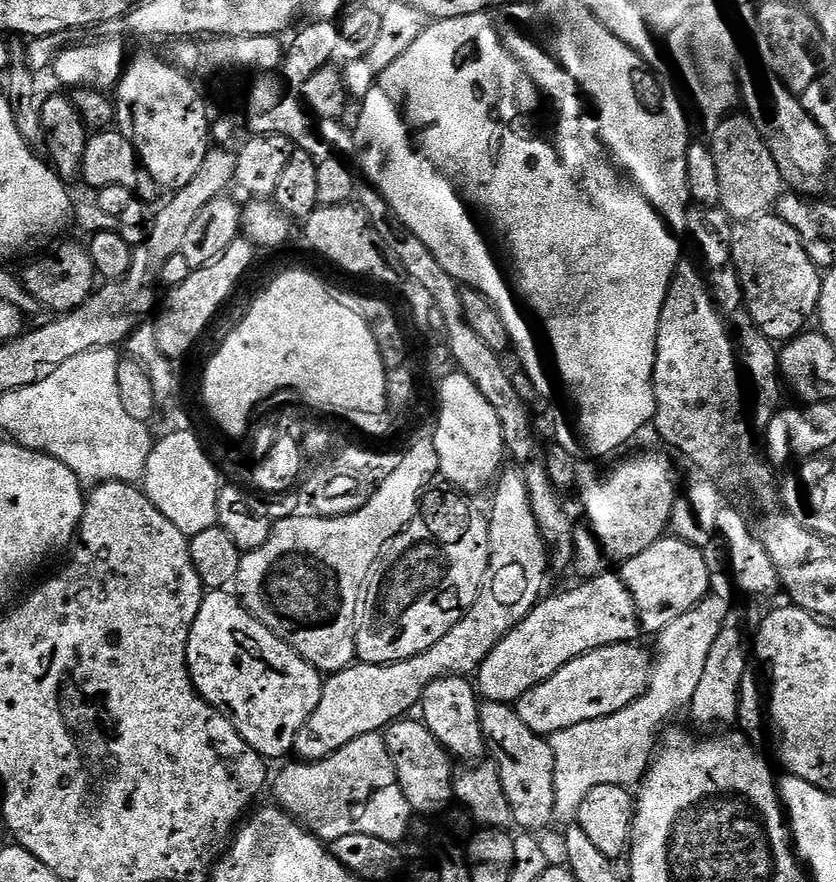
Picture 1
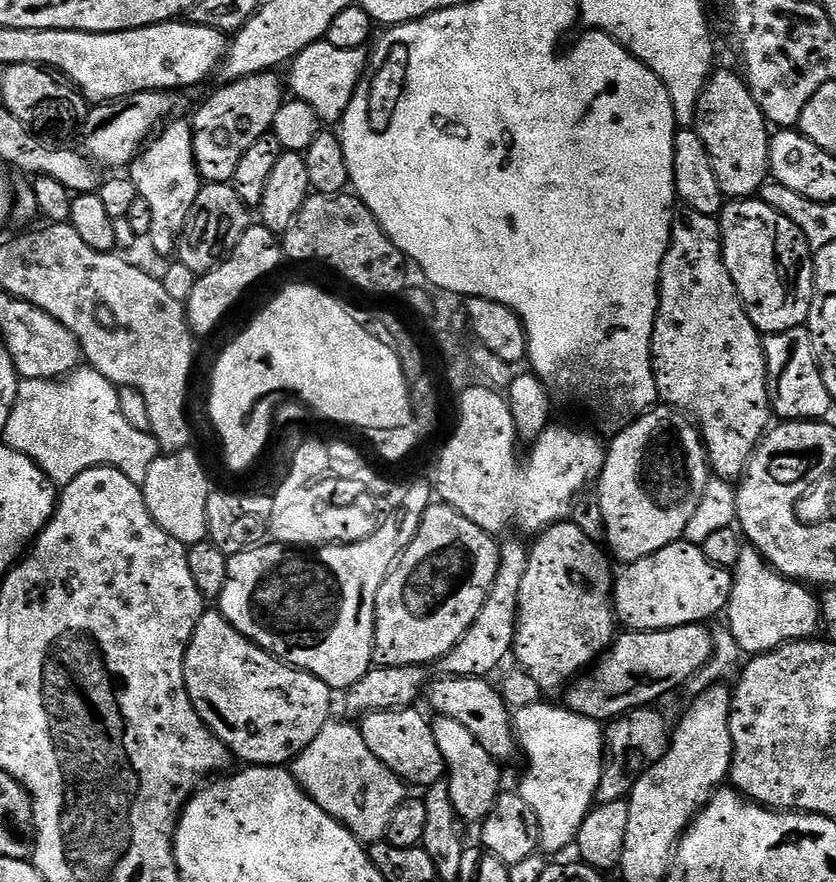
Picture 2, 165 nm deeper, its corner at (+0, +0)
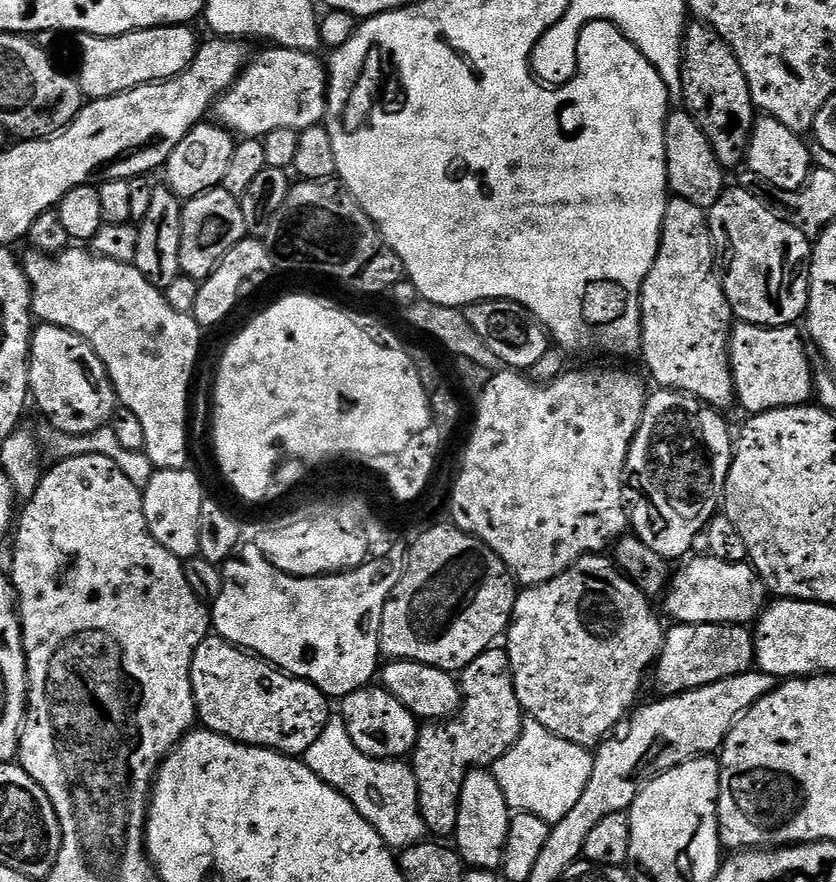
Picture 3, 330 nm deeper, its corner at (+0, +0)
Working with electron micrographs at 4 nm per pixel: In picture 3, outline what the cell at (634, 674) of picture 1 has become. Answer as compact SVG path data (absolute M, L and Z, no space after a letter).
M676 624L667 629L664 645L660 648L660 655L656 657L654 676L660 683L661 693L675 694L689 692L691 688L701 688L724 680L728 676L737 676L749 671L756 659L754 636L743 624Z

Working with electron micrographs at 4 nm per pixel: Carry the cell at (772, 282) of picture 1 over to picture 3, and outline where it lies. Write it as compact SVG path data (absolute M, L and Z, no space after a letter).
M739 186L725 187L724 193L718 198L718 202L714 202L712 208L707 209L708 229L712 235L712 250L714 259L722 269L722 283L724 293L732 307L732 315L739 323L757 324L763 328L786 328L797 323L796 319L803 317L808 311L808 270L812 262L813 241L806 234L802 234L802 230L798 230L790 222L786 222L782 218L778 218L778 214L774 214L766 207L761 200L754 194L750 194L747 190Z

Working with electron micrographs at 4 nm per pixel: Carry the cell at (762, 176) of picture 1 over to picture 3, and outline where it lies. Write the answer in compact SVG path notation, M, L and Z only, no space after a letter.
M692 22L684 33L684 73L682 74L682 108L702 126L718 162L725 170L739 169L748 154L748 139L758 119L750 86L738 58L711 24Z

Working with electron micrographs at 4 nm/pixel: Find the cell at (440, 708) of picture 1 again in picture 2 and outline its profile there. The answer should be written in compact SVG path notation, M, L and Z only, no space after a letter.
M436 716L431 721L434 742L438 742L438 750L442 750L442 758L446 765L446 783L450 790L450 802L454 802L454 810L461 821L476 820L483 822L494 802L502 791L500 785L501 765L486 750L482 750L482 742L449 716Z

